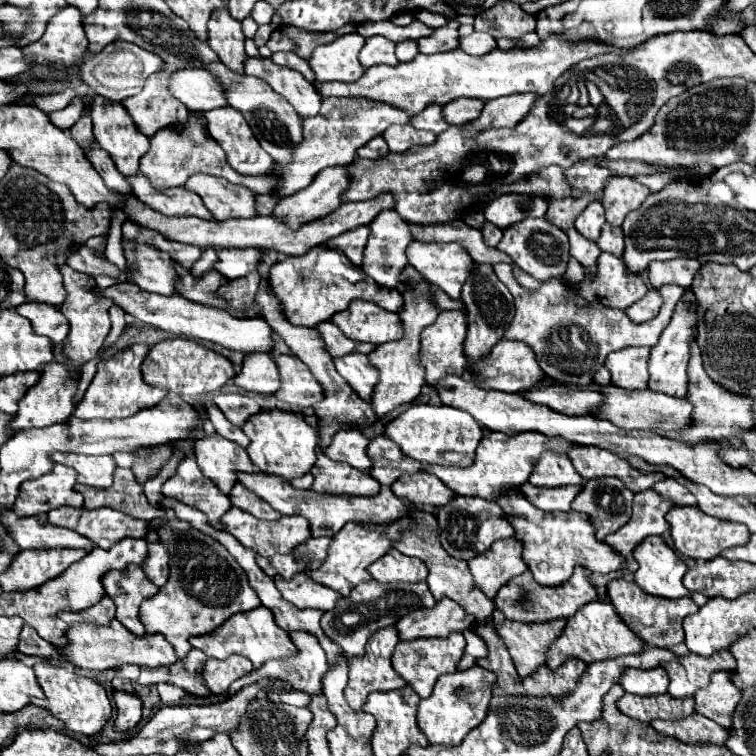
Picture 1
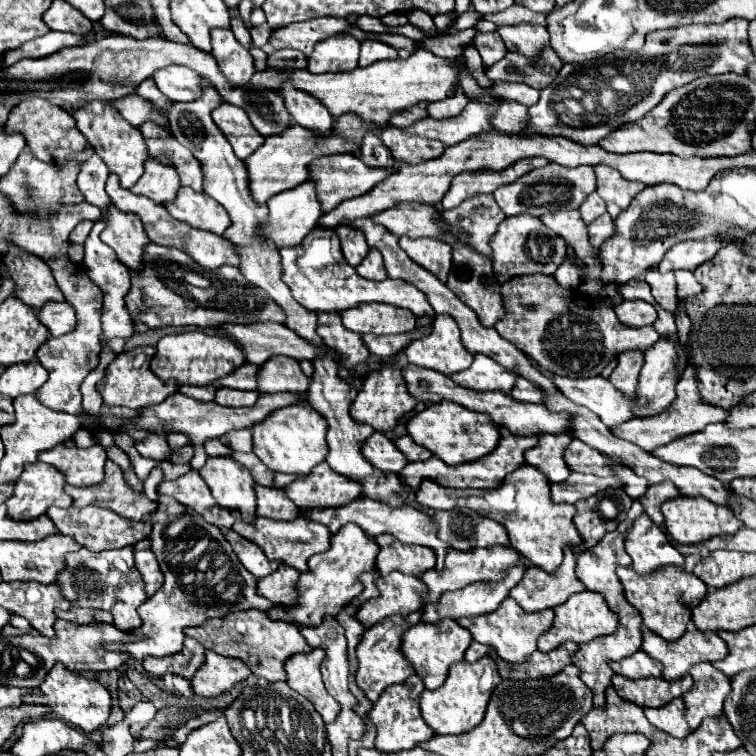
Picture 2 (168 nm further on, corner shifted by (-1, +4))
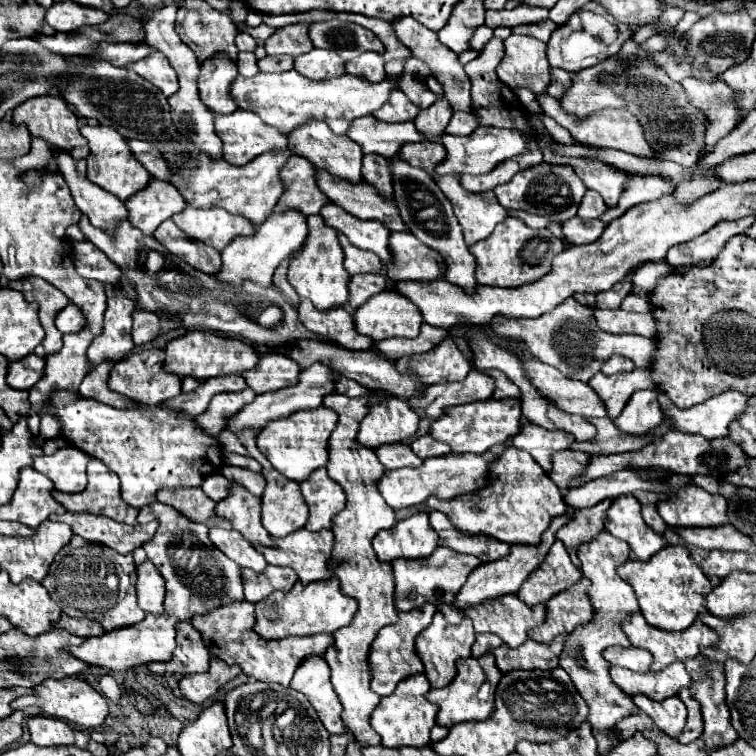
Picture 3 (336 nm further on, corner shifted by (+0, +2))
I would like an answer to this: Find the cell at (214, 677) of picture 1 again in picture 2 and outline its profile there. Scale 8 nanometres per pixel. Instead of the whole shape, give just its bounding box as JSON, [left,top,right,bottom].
[192,651,250,697]

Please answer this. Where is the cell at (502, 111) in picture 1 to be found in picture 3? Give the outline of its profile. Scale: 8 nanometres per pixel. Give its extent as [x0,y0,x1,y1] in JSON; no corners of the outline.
[347,115,425,157]

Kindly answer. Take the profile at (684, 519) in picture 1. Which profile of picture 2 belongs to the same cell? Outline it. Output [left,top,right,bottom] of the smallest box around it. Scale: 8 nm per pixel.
[660,497,744,545]

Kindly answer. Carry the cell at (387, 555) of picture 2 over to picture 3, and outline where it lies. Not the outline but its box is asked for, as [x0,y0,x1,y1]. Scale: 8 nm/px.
[373,513,437,563]

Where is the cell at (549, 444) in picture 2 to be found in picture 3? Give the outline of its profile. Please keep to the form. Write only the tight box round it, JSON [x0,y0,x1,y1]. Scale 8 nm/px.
[513,423,575,473]

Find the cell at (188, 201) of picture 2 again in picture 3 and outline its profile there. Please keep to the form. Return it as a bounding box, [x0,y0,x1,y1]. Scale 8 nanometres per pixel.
[171,203,255,251]

